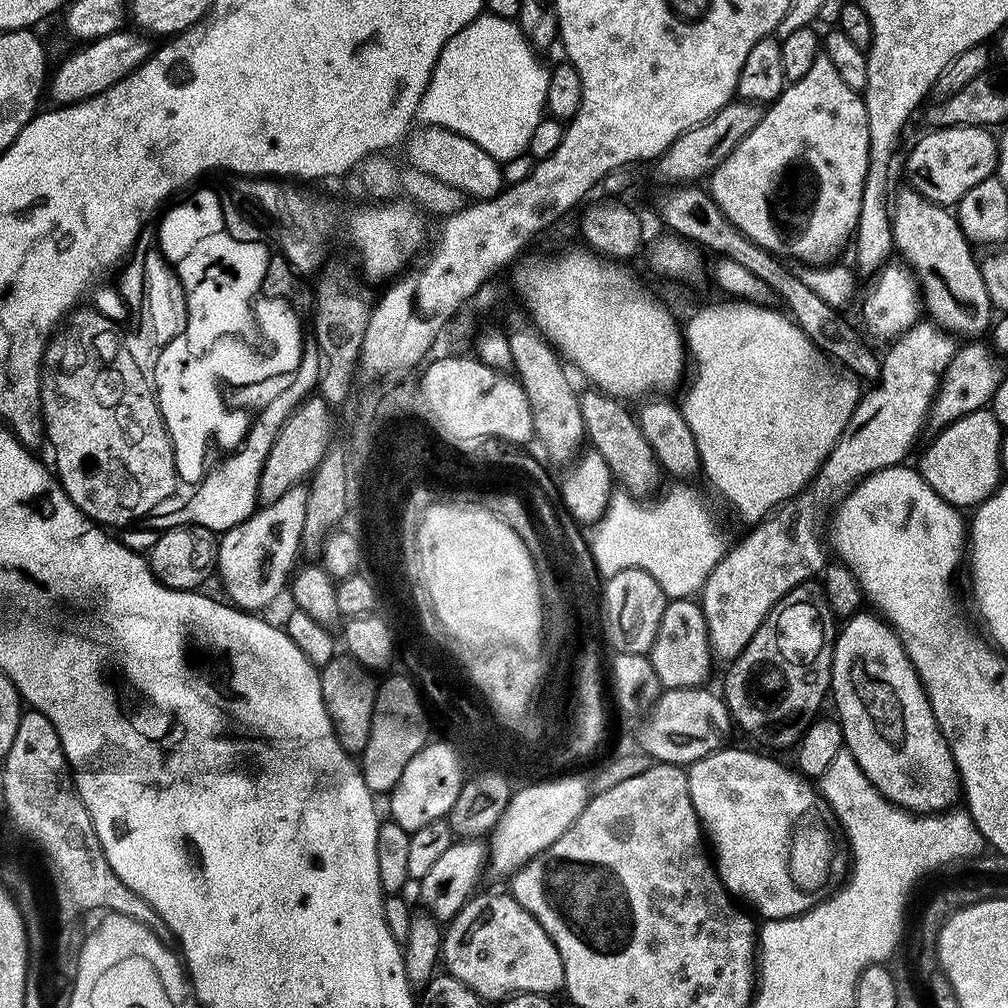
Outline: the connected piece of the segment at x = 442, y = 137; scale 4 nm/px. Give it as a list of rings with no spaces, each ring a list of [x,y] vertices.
[[[431,126],[418,128],[406,140],[406,145],[408,144],[408,158],[406,160],[409,165],[456,187],[473,201],[488,200],[500,195],[506,184],[506,179],[504,180],[503,174],[500,173],[501,161],[486,154],[486,150],[482,150],[482,146],[470,142],[470,138],[466,138],[454,130]]]

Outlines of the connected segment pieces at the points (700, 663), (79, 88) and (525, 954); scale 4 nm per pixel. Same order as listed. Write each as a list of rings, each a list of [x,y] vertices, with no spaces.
[[[672,598],[665,603],[662,622],[658,622],[658,634],[652,643],[650,659],[654,672],[658,674],[661,685],[669,688],[694,688],[705,683],[708,671],[714,665],[712,643],[708,640],[708,627],[704,617],[703,607],[692,598]]]
[[[121,30],[85,43],[77,47],[80,49],[73,56],[66,57],[57,68],[55,65],[50,76],[50,96],[52,92],[53,98],[56,99],[53,101],[63,106],[89,100],[92,96],[107,92],[109,88],[122,82],[122,78],[130,75],[135,68],[142,66],[154,51],[153,41],[139,31],[128,31]]]
[[[477,891],[458,910],[458,914],[447,921],[443,929],[443,944],[440,947],[442,964],[448,968],[447,975],[458,978],[470,990],[474,990],[485,1002],[499,1002],[505,996],[513,996],[516,992],[533,992],[534,994],[559,993],[564,986],[564,967],[560,951],[554,942],[542,930],[542,926],[523,906],[518,903],[507,891],[483,892]]]

